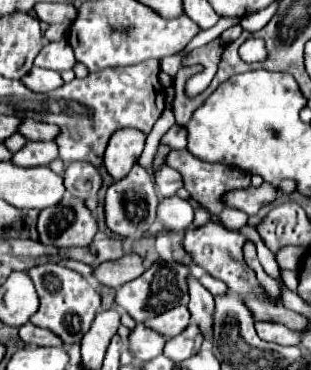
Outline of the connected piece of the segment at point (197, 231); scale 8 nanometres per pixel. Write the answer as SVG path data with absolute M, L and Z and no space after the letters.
M213 221L201 227L191 227L183 235L183 249L187 251L191 261L203 267L211 277L221 279L229 287L229 291L239 293L239 295L253 295L261 301L271 301L271 297L267 297L267 291L259 285L255 271L249 269L247 263L243 261L243 253L241 253L243 243L245 243L245 237L239 231L227 231L223 225L213 223Z

